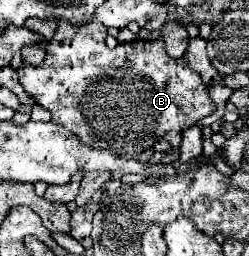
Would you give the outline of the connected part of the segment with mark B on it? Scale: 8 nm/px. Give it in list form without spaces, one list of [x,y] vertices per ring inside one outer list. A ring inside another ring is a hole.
[[[60,21],[53,38],[49,41],[45,63],[41,67],[25,65],[17,73],[19,83],[35,99],[35,103],[49,109],[55,117],[55,123],[69,129],[83,145],[109,149],[115,155],[131,159],[137,159],[143,151],[151,149],[153,143],[157,143],[159,139],[165,139],[171,143],[173,149],[179,149],[181,131],[189,125],[195,125],[199,119],[207,117],[215,109],[201,77],[191,67],[187,67],[185,57],[175,59],[167,55],[163,39],[131,41],[117,45],[115,49],[109,49],[105,45],[105,27],[99,23],[87,23],[85,27],[77,27],[68,21]],[[133,83],[137,91],[131,91]]]

